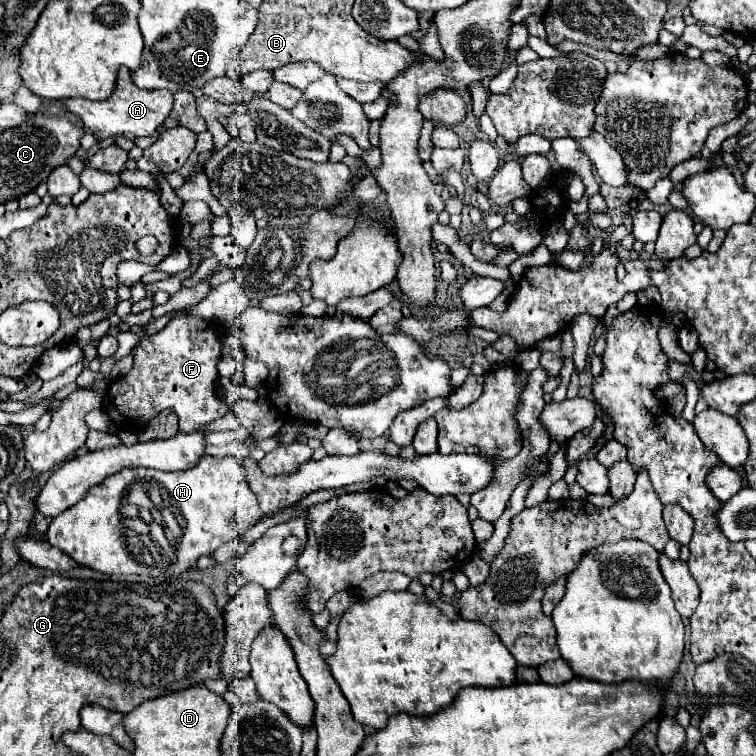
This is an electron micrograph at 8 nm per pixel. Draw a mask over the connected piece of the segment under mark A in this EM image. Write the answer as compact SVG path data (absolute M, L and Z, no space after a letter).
M128 68L118 70L118 82L116 90L108 100L94 102L94 100L82 100L82 98L70 98L66 100L66 108L80 116L84 122L84 138L82 148L88 150L96 146L98 142L114 136L114 134L136 134L136 136L152 136L158 126L164 124L172 110L172 98L174 94L168 90L142 90L132 82L132 72Z

